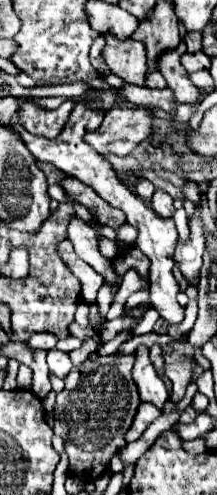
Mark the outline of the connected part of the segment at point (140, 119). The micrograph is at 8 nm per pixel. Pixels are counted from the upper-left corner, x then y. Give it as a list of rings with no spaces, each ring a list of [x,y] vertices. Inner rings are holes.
[[[116,106],[104,114],[104,122],[96,132],[88,132],[88,144],[92,144],[102,156],[110,152],[126,156],[152,136],[152,118],[152,108]]]

